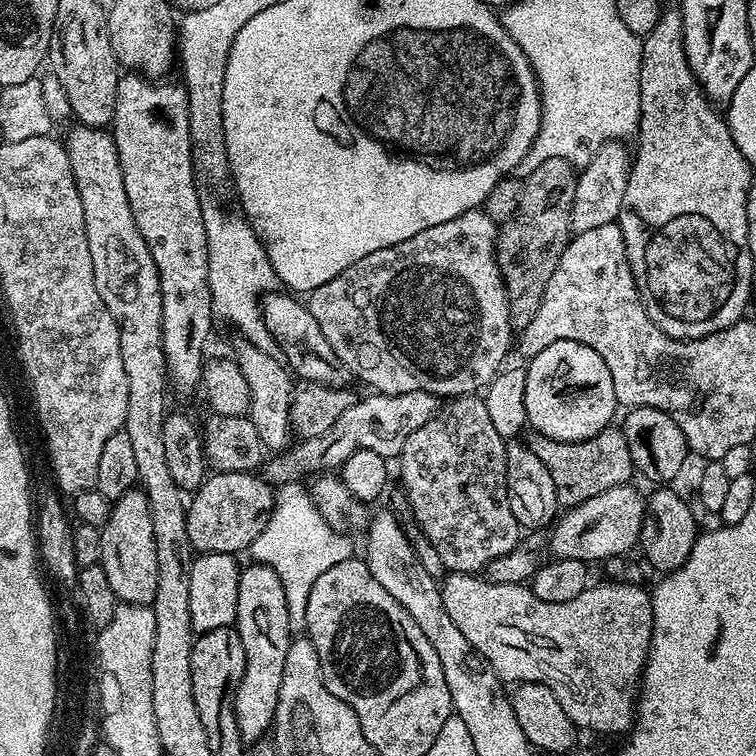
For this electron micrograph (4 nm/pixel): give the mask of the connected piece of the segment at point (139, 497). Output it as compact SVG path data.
M139 486L132 487L128 492L122 494L112 504L112 509L108 515L108 521L104 523L103 528L100 529L101 534L101 558L100 565L102 570L106 570L106 578L110 582L110 590L114 590L117 601L121 604L147 604L151 605L154 594L158 594L158 550L154 550L154 522L150 522L150 506L148 505L148 499L144 493L143 488Z

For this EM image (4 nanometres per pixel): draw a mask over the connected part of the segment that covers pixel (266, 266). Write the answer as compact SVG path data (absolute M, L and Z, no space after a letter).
M201 195L200 209L202 210L202 222L206 226L206 246L208 247L208 281L210 282L210 294L212 295L212 311L217 317L225 316L238 331L243 339L249 344L258 346L263 352L275 353L276 343L271 334L266 330L264 317L262 315L262 297L277 291L278 281L274 274L274 266L264 249L264 243L256 237L256 231L248 223L243 215L235 216L227 212L220 205L216 196Z

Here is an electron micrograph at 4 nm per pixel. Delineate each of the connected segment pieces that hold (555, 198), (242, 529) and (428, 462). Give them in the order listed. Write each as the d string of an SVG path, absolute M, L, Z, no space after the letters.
M541 160L535 165L536 169L529 174L528 177L523 177L522 183L524 189L520 195L520 201L516 207L515 214L508 220L503 221L499 225L496 234L496 261L500 267L500 277L504 279L504 289L508 295L508 309L510 310L510 318L512 319L513 329L523 330L530 322L530 318L534 318L534 314L538 310L538 306L542 302L542 294L546 294L546 282L550 282L550 274L554 274L554 270L558 266L558 262L562 258L562 254L566 250L570 239L570 206L572 205L572 192L576 188L576 178L578 175L577 169L573 165L568 164L565 160Z
M212 472L187 501L186 534L197 553L240 554L258 538L272 513L274 488L250 472Z
M479 395L453 396L438 409L426 426L418 426L398 457L402 491L408 497L411 519L433 543L449 573L480 574L494 558L510 554L522 539L522 527L508 505L506 442L494 430L486 402Z

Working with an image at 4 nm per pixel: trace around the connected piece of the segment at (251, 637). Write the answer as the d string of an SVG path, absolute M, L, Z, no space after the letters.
M252 562L249 565L249 568L247 565L241 571L238 578L238 614L234 627L236 633L242 638L244 647L244 673L236 688L236 695L232 697L232 705L241 741L255 742L263 739L272 727L272 719L280 701L278 690L282 686L282 670L286 666L286 654L292 645L294 633L286 610L286 590L282 590L282 582L278 574L274 574L274 570L270 570L270 566L265 564Z

